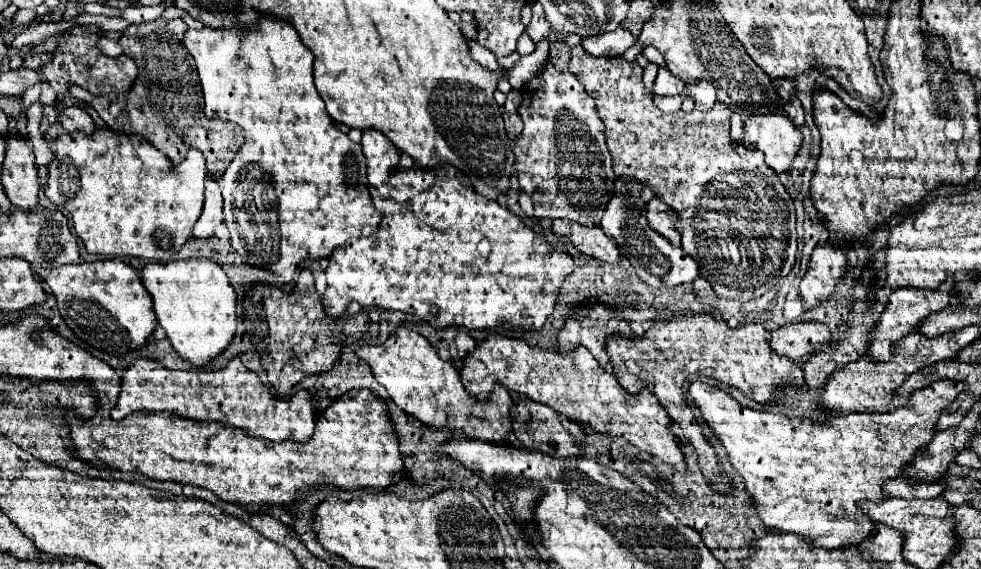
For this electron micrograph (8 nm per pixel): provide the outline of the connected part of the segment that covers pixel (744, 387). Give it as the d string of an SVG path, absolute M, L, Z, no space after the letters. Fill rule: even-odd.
M677 313L669 321L653 321L649 331L645 331L645 337L637 337L635 341L631 341L627 337L615 335L607 343L609 361L613 365L613 375L617 377L619 385L633 395L637 395L643 387L653 389L667 413L681 425L687 441L697 449L705 481L709 481L711 477L717 479L713 483L713 489L717 493L729 493L733 481L717 465L717 453L703 435L703 427L699 427L699 423L685 423L685 415L689 413L689 409L683 393L683 383L689 375L705 375L719 383L737 387L745 397L753 399L759 405L775 403L773 393L777 389L787 385L803 387L805 383L801 367L797 367L797 363L789 361L787 357L777 355L769 347L769 337L769 331L765 331L765 327L759 323L729 329L727 323L707 315L687 317ZM669 407L677 407L681 411L669 411Z

